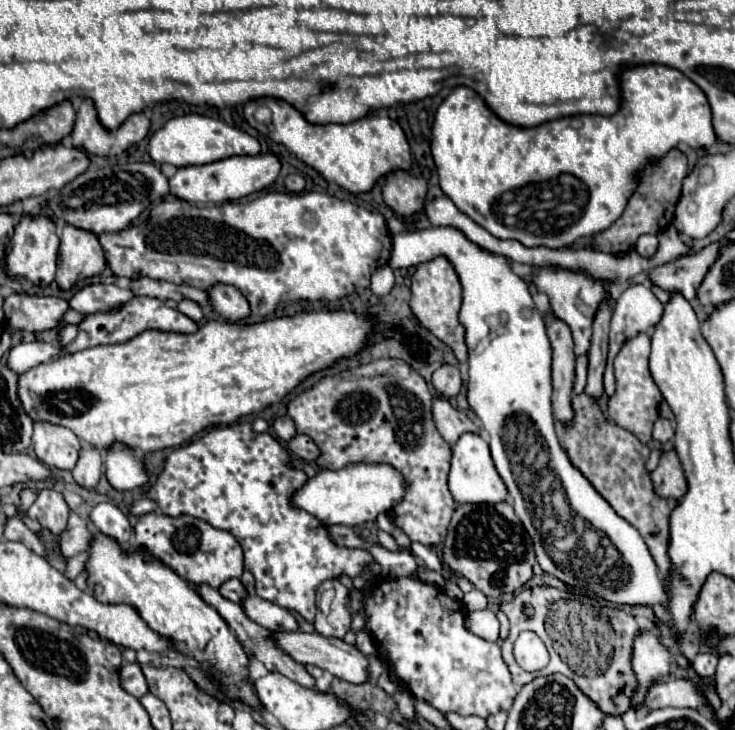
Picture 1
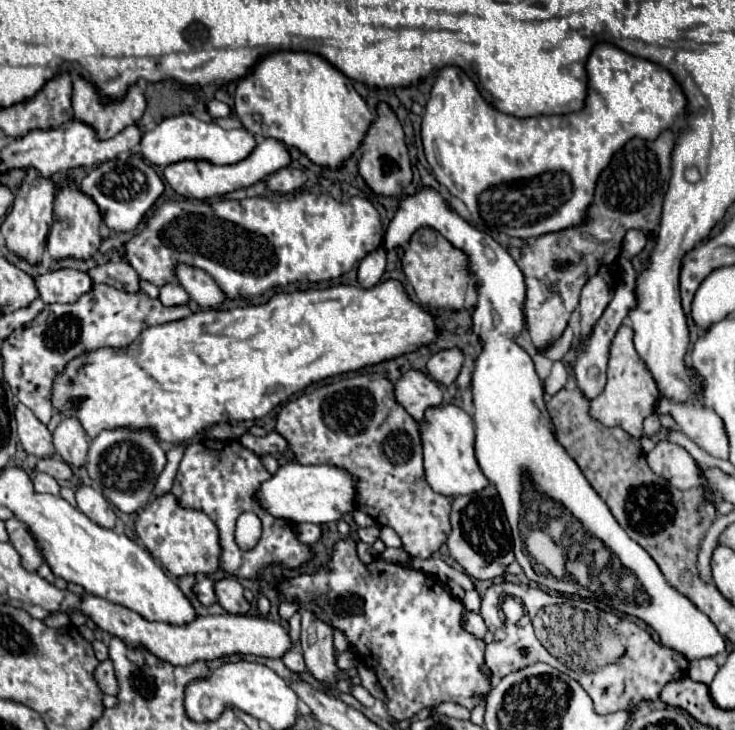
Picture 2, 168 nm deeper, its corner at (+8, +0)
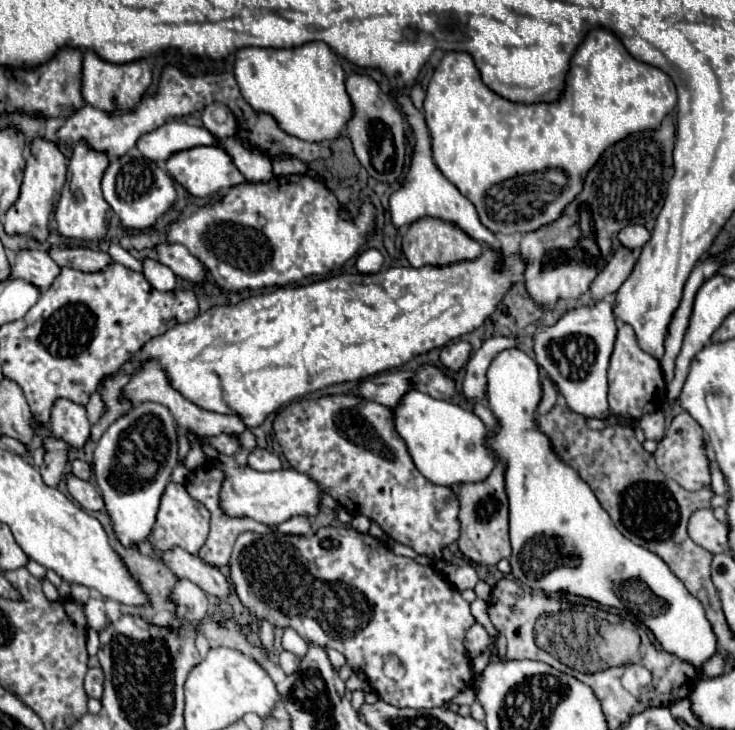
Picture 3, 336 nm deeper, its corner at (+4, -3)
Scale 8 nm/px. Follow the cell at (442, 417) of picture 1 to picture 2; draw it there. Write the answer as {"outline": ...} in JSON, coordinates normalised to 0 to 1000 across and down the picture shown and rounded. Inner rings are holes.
{"outline":[[[556,505],[540,522],[535,522],[535,538],[543,555],[565,574],[573,577],[584,555],[600,555],[603,538],[592,522],[586,522],[576,508]]]}

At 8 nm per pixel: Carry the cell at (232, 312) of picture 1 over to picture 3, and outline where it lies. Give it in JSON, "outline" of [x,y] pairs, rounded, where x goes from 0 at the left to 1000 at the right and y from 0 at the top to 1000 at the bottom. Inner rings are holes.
{"outline":[[[216,334],[214,348],[216,348],[216,359],[230,364],[252,386],[273,392],[282,384],[276,362],[265,351],[260,351],[252,337],[246,337],[246,334]]]}

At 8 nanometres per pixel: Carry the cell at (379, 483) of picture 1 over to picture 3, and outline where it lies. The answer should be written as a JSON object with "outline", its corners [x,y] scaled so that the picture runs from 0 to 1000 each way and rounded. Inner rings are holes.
{"outline":[[[303,622],[295,625],[295,633],[309,649],[309,655],[303,660],[303,668],[301,668],[301,696],[306,699],[306,704],[312,704],[312,707],[339,707],[339,710],[347,710],[347,712],[352,712],[358,718],[366,718],[366,721],[380,721],[382,715],[388,715],[399,707],[431,707],[434,704],[434,693],[437,693],[442,671],[420,649],[404,647],[401,641],[385,641],[385,644],[374,644],[374,647],[350,647],[339,638],[322,636],[320,627],[312,627],[312,625],[303,625]]]}

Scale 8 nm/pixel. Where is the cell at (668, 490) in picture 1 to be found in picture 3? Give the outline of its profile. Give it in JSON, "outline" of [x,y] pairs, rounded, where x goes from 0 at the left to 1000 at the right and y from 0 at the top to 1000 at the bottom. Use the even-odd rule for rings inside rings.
{"outline":[[[927,564],[924,570],[918,570],[905,600],[897,605],[897,614],[888,622],[897,644],[905,652],[910,652],[913,658],[918,658],[921,663],[927,663],[932,671],[954,671],[954,668],[962,668],[967,663],[962,625],[956,616],[956,600],[959,597],[956,597],[954,584],[935,564]]]}

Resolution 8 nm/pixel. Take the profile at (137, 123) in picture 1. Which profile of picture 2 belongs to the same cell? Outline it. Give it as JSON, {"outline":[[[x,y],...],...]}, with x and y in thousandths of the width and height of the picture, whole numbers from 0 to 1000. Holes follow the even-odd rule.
{"outline":[[[102,103],[102,108],[99,108],[99,155],[102,155],[102,163],[116,166],[118,171],[127,171],[127,177],[132,177],[132,188],[137,188],[137,190],[148,190],[148,188],[159,185],[165,177],[170,177],[173,171],[186,168],[192,163],[195,152],[197,152],[197,130],[195,130],[189,116],[178,116],[173,122],[170,136],[137,141],[135,125],[121,108],[116,108],[110,103]]]}

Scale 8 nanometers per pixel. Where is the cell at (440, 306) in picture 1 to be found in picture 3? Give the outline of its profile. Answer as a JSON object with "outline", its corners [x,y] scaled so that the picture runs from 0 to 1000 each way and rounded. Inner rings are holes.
{"outline":[[[573,299],[565,307],[554,312],[554,321],[548,323],[548,348],[554,351],[556,362],[562,367],[576,364],[611,364],[622,359],[649,356],[657,345],[657,334],[641,329],[630,315],[624,315],[619,307],[595,301],[595,299]]]}

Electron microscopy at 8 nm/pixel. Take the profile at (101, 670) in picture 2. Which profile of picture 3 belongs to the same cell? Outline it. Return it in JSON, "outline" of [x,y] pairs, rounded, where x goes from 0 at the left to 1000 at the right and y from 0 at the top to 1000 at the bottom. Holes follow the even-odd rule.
{"outline":[[[124,915],[116,926],[116,948],[124,953],[124,956],[137,956],[137,948],[140,948],[140,934],[143,934],[143,926],[137,921],[137,915]]]}

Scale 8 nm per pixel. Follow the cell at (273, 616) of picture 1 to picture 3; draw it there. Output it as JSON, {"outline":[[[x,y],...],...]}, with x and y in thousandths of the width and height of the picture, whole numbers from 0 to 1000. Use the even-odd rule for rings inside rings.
{"outline":[[[246,751],[216,759],[222,770],[244,789],[265,797],[279,814],[287,814],[298,822],[309,822],[314,814],[314,800],[309,789],[287,773],[279,773],[271,762],[260,762]]]}

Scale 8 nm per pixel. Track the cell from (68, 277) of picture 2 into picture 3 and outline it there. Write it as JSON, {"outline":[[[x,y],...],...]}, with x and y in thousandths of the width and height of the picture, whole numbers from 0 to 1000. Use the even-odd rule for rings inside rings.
{"outline":[[[29,342],[15,362],[15,381],[39,384],[39,389],[50,389],[56,397],[67,395],[67,389],[78,381],[78,373],[83,373],[83,364],[78,364],[72,353],[56,342]]]}

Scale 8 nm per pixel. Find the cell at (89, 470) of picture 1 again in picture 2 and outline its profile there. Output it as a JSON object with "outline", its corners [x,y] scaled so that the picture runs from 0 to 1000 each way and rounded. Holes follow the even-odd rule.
{"outline":[[[88,571],[78,588],[72,590],[72,612],[75,621],[91,632],[99,640],[116,637],[118,615],[121,615],[121,599],[113,590],[107,574],[102,571]]]}

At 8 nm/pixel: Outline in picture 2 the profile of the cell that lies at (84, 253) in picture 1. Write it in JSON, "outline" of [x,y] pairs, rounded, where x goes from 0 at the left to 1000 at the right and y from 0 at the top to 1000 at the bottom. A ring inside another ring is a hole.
{"outline":[[[94,245],[75,267],[75,286],[72,286],[72,311],[64,325],[64,338],[72,355],[86,355],[86,352],[102,352],[102,355],[121,355],[137,336],[137,289],[132,278],[116,267],[107,253]]]}

